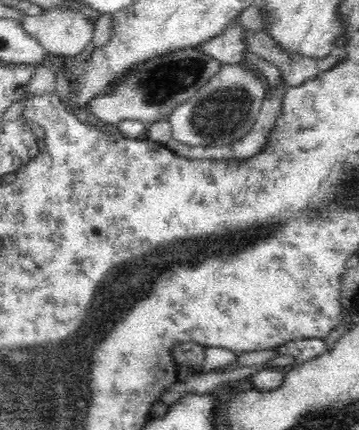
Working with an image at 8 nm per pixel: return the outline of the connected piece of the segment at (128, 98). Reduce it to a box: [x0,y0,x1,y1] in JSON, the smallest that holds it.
[86,47,220,128]

